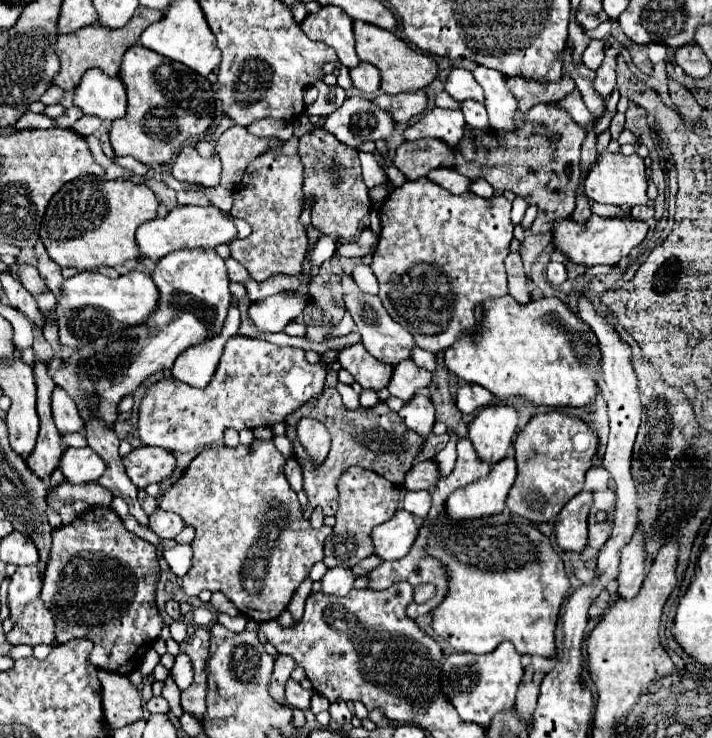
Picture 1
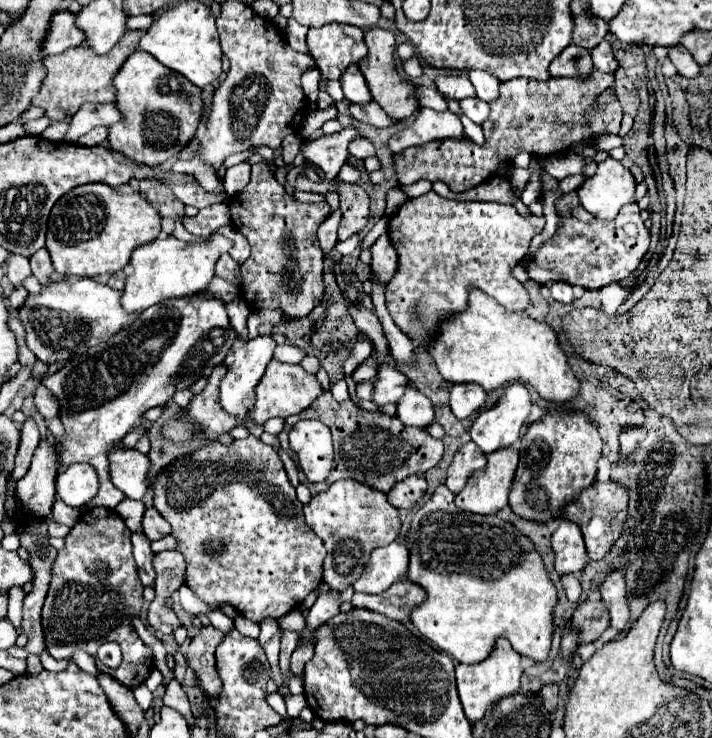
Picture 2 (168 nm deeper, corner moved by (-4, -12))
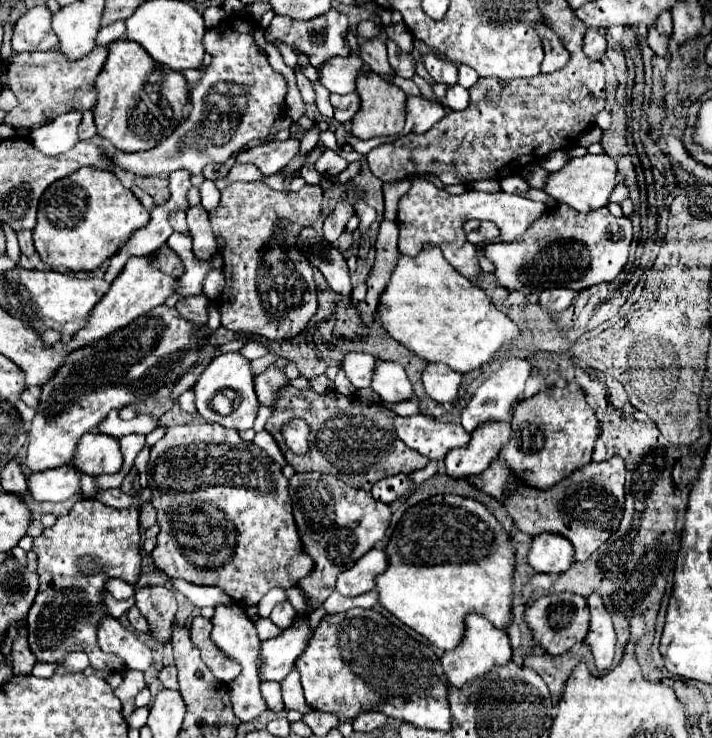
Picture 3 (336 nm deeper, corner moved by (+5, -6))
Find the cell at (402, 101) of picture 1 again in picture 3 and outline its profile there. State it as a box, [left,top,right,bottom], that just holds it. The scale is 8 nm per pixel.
[330,92,360,124]

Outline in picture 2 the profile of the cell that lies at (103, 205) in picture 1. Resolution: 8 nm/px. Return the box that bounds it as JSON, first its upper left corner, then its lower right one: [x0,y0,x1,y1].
[47,184,161,278]

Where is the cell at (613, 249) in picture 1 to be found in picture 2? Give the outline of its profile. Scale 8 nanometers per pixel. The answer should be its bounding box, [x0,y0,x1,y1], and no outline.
[527,204,651,290]

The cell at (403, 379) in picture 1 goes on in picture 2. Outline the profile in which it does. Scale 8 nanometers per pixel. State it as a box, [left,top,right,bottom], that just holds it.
[373,364,409,406]

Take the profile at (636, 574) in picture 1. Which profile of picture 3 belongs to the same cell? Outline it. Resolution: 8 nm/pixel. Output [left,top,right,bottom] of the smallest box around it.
[584,594,616,672]

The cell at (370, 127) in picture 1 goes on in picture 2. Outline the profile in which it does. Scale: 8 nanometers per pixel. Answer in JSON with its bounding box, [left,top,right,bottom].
[303,126,361,180]

